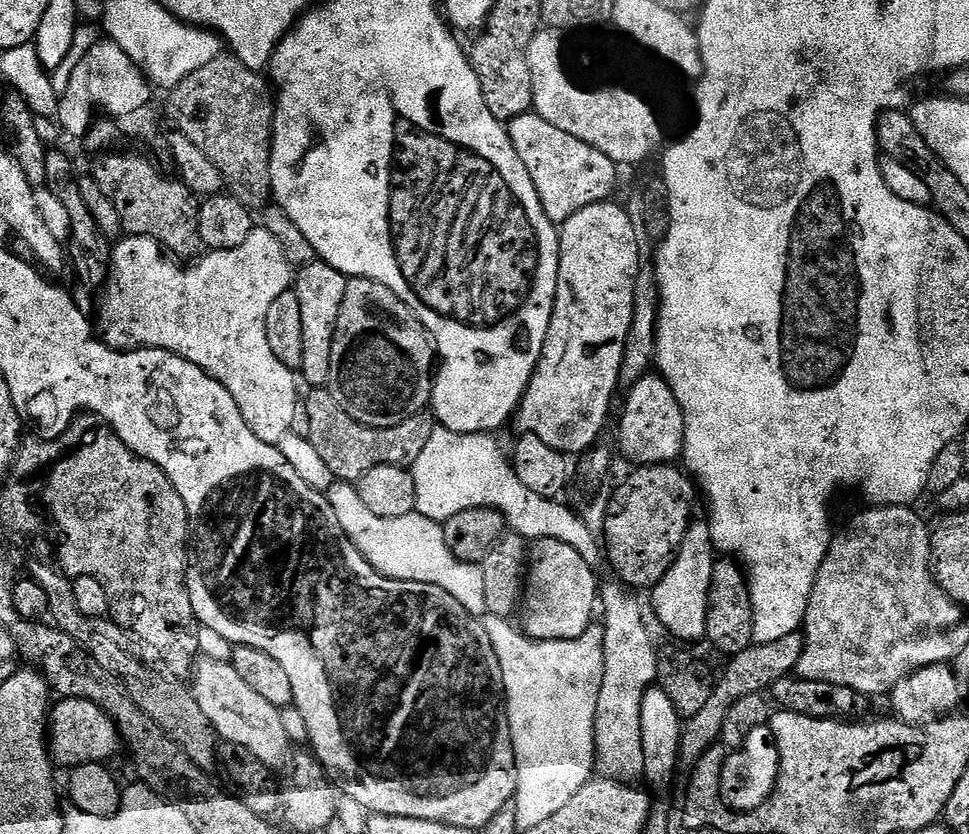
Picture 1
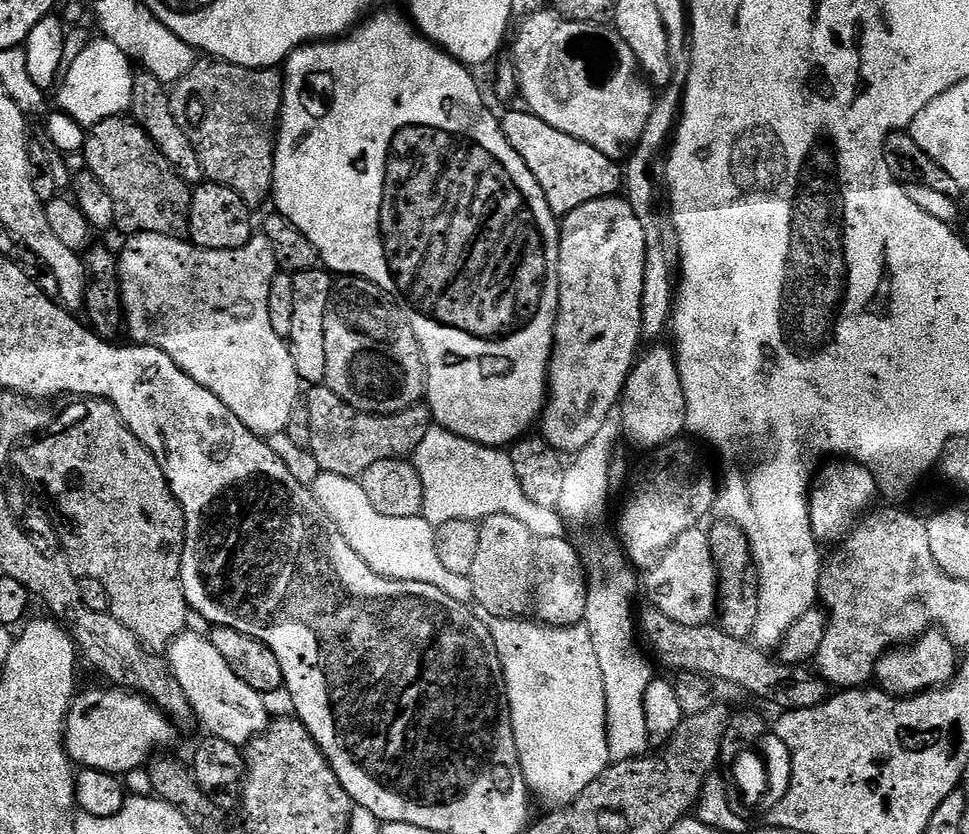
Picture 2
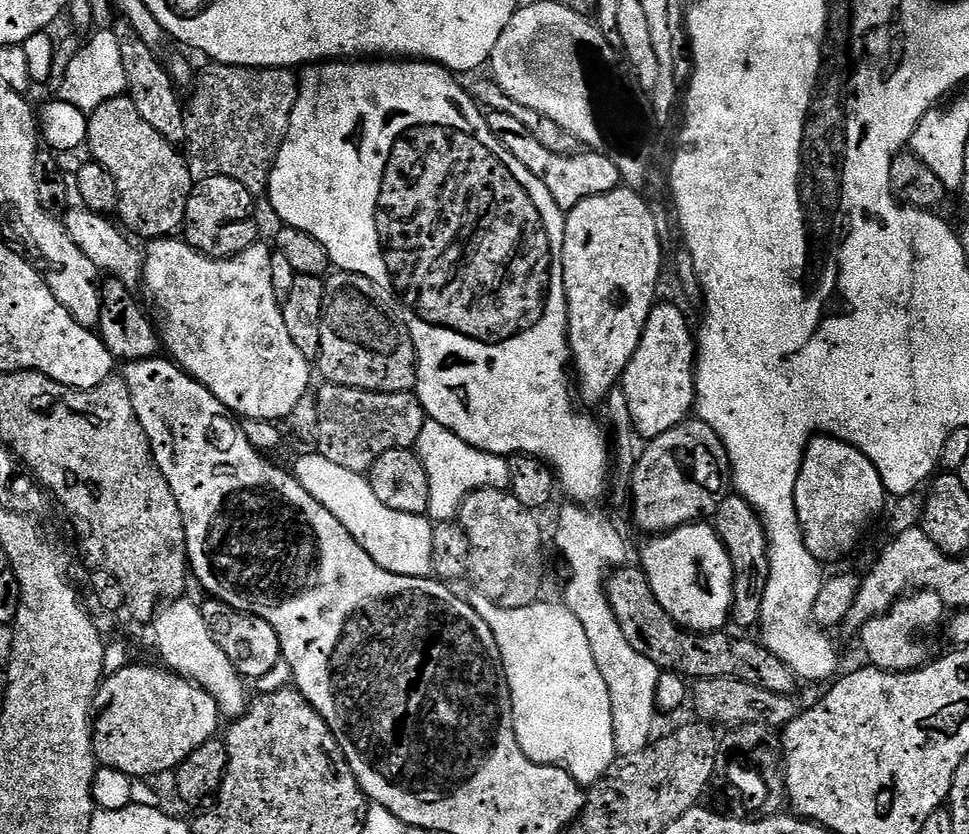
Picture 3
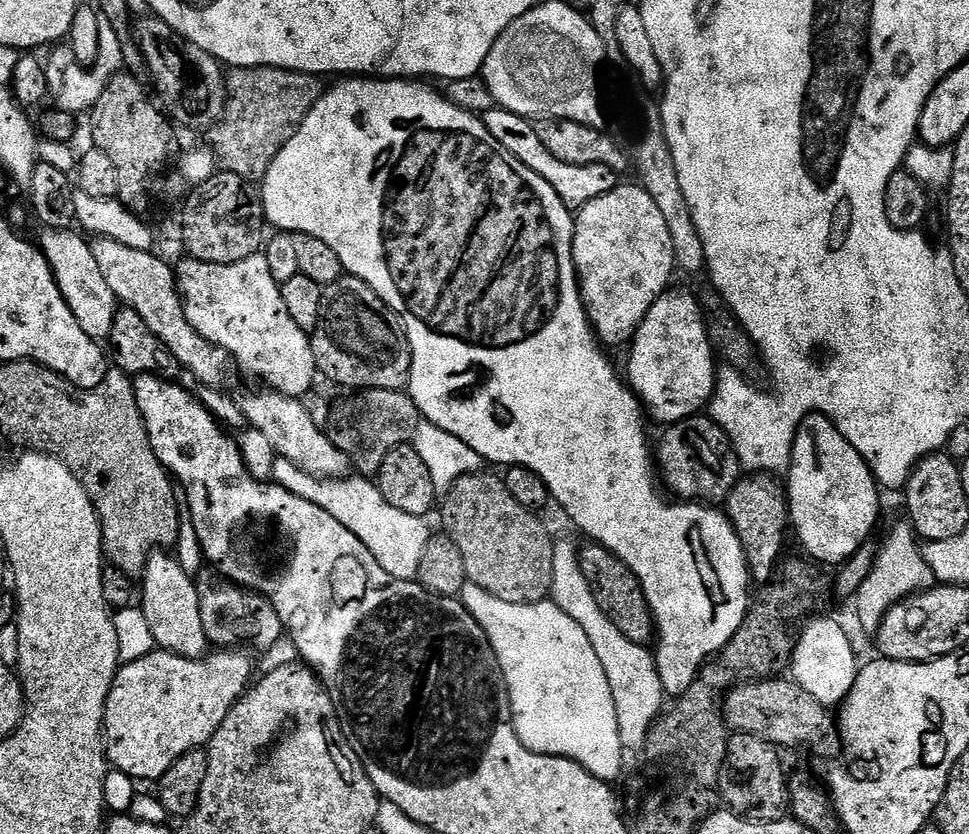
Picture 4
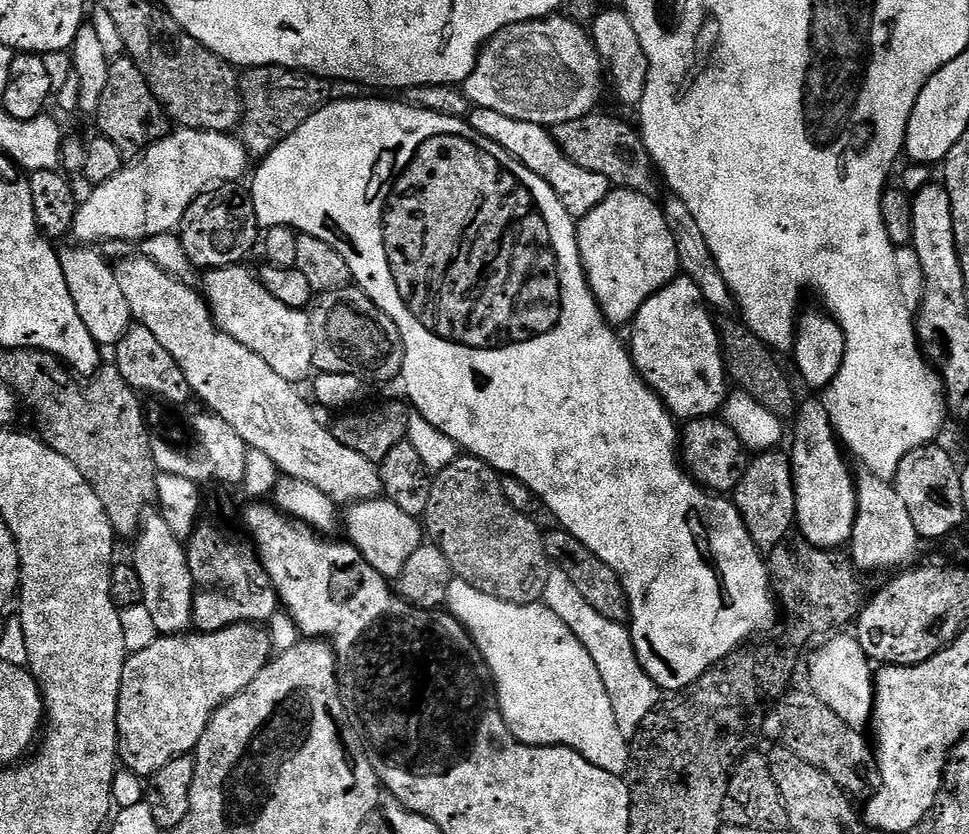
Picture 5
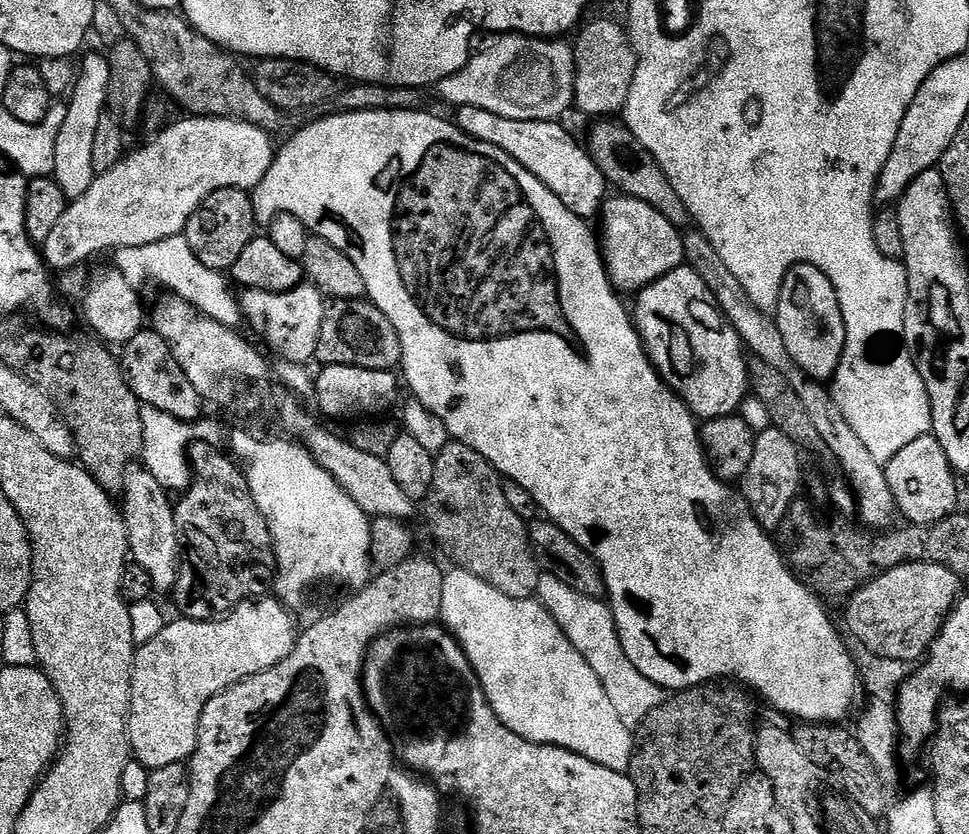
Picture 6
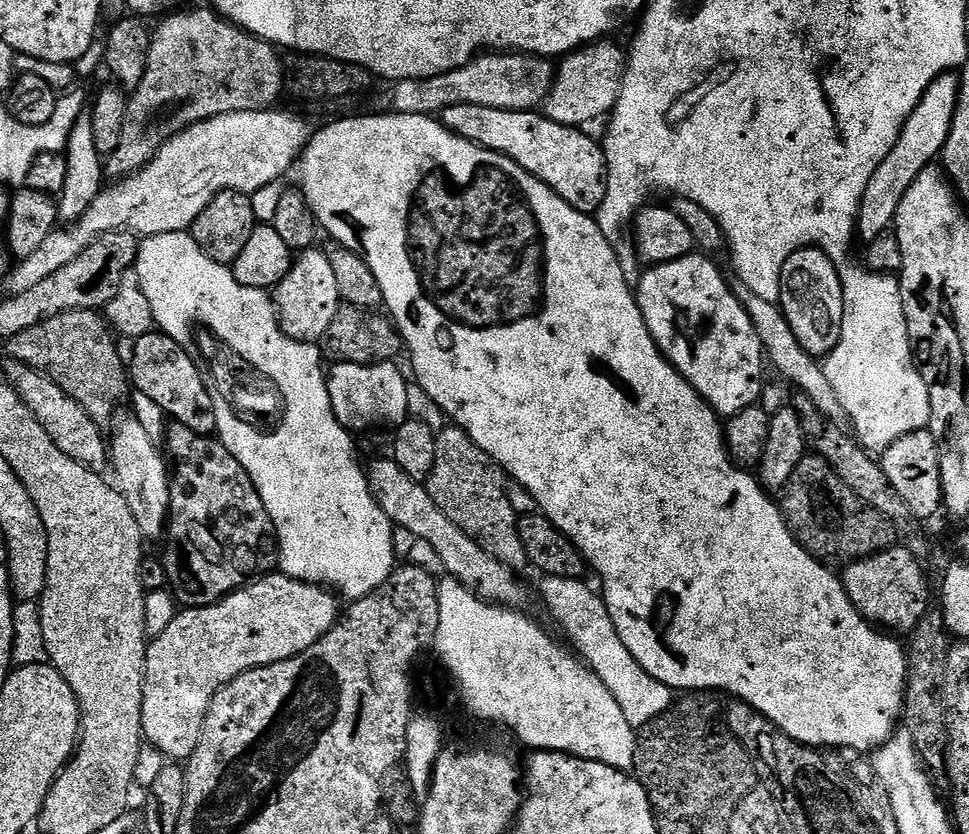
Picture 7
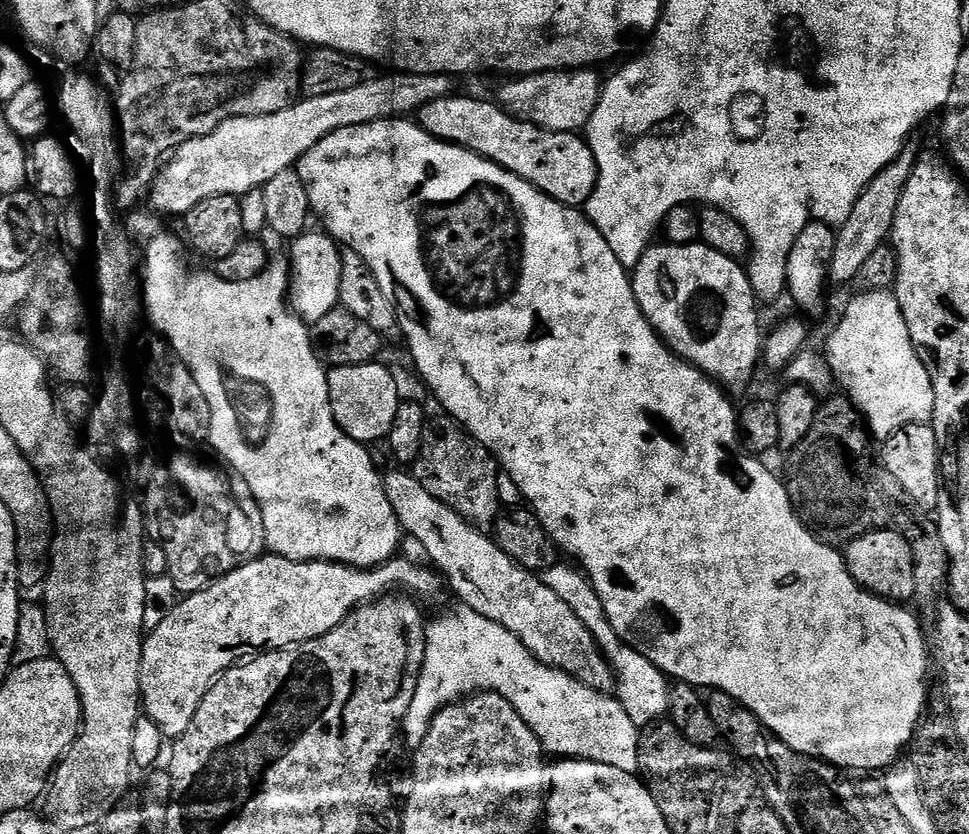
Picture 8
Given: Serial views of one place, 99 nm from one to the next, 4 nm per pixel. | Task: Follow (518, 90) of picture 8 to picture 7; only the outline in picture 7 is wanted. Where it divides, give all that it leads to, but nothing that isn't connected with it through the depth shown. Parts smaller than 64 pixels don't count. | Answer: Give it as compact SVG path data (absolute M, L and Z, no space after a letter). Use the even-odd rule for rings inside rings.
M605 38L585 44L559 61L552 88L542 105L543 115L559 124L580 128L588 126L584 124L594 123L595 120L603 121L611 113L620 97L626 71L625 49L620 49L618 45L611 44L612 42Z

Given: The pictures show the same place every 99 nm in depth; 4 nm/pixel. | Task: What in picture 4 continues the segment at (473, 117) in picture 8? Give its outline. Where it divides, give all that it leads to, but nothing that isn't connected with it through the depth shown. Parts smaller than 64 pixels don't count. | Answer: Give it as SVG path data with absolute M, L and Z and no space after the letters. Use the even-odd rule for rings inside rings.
M499 106L486 112L482 119L486 130L490 130L490 134L494 134L494 138L498 138L498 142L502 142L502 146L506 146L506 150L510 150L510 154L514 154L514 158L518 158L518 162L522 162L530 170L534 170L534 174L538 174L538 178L546 178L546 182L550 182L550 186L554 186L558 198L562 198L562 202L570 210L585 208L590 202L594 202L594 198L602 198L602 194L614 190L618 186L618 174L609 166L600 164L570 165L562 162L561 159L554 158L549 150L542 146L542 141L535 133L531 119L508 112Z

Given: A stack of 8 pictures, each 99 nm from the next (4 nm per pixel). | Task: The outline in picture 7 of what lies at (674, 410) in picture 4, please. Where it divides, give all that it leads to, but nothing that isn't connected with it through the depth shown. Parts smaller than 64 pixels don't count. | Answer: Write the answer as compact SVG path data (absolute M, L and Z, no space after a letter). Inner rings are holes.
M693 254L683 256L674 262L666 262L665 264L654 264L647 269L648 273L644 277L639 277L640 285L635 285L636 304L642 310L642 318L646 322L646 326L650 330L650 334L654 338L654 342L658 346L658 350L665 356L674 366L674 370L678 370L678 374L682 378L686 378L686 382L690 382L690 386L694 386L696 393L705 400L713 410L716 411L717 417L727 418L738 414L742 410L753 407L757 403L756 400L764 392L764 368L766 369L766 357L763 348L760 346L760 339L754 330L754 324L750 322L750 316L746 314L744 307L738 298L733 294L729 279L724 278L720 273L720 268L715 264L715 259L709 258L704 254Z

